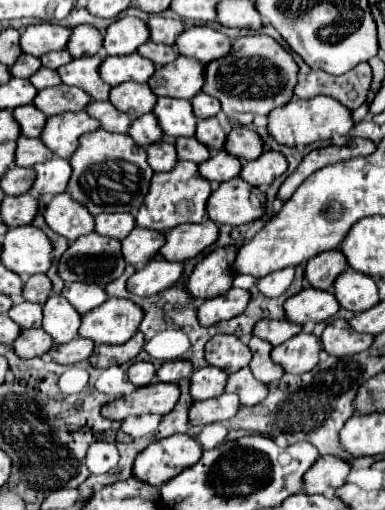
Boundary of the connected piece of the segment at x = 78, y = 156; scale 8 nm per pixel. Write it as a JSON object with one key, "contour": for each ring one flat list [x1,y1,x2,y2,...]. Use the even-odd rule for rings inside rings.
{"contour":[[103,128,87,132,79,138,79,146,69,164,73,172,67,192,75,198,75,202,87,206,93,216,99,212,129,212,135,216,147,196,153,176,153,170,147,164,145,148,137,146,129,134,113,134]]}

